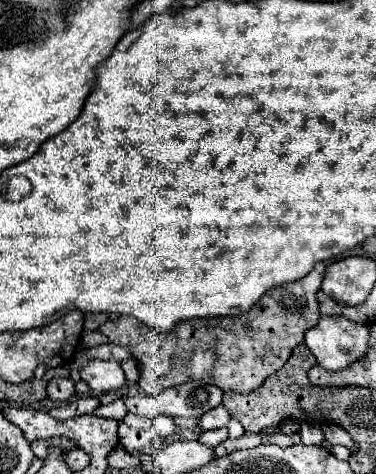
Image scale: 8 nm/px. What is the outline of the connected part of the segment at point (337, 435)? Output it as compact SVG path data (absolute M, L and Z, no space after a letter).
M325 424L323 426L323 434L325 434L325 440L329 442L329 444L341 444L341 446L347 446L351 452L355 452L357 450L357 444L353 442L353 438L349 436L349 432L345 432L343 428L339 428L339 426L335 426L335 424Z

